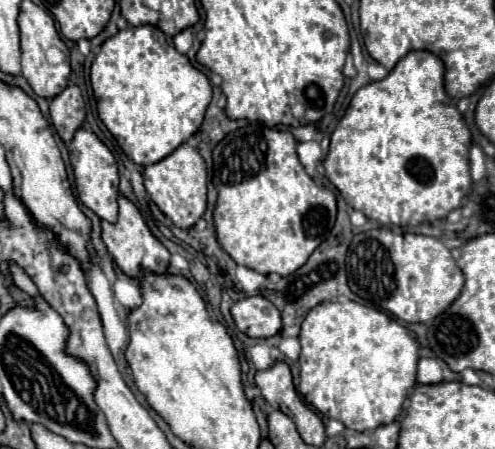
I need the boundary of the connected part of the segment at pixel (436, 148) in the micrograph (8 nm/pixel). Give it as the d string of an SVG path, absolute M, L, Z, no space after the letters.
M411 51L385 79L369 83L355 93L345 117L331 135L331 147L323 161L325 177L353 209L381 225L419 225L445 219L471 189L471 133L455 101L445 93L443 75L445 65L439 57L429 51Z

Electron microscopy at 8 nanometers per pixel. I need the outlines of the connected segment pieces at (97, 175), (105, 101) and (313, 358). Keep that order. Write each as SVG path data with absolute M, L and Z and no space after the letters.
M83 127L75 133L71 145L69 145L69 155L71 155L71 165L75 173L75 187L81 203L91 209L99 219L105 219L109 223L117 221L117 197L119 197L119 171L117 171L117 161L111 155L111 151L89 131Z
M127 27L109 37L89 71L97 111L105 127L137 165L153 165L185 143L203 123L211 101L211 85L205 73L181 55L169 35L159 27Z
M329 301L319 303L303 319L301 333L301 381L299 391L307 403L311 403L323 417L341 421L347 429L364 432L373 431L379 425L393 423L401 413L407 393L415 385L419 343L413 331L399 325L387 313L373 307L365 307L355 301Z

